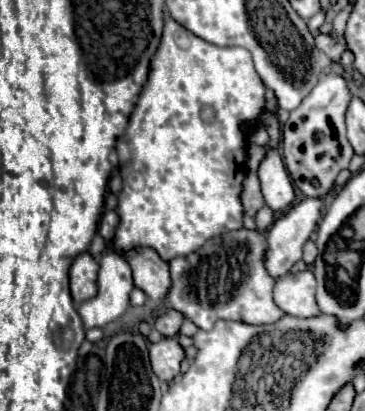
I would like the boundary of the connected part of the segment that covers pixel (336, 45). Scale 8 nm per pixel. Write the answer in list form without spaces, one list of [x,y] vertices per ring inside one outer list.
[[[319,33],[319,35],[315,37],[315,43],[317,43],[317,49],[319,49],[319,51],[323,51],[331,61],[339,61],[339,59],[341,59],[341,55],[343,55],[343,51],[347,49],[345,41],[337,39],[337,35],[335,35],[335,33],[331,33],[331,35]]]

